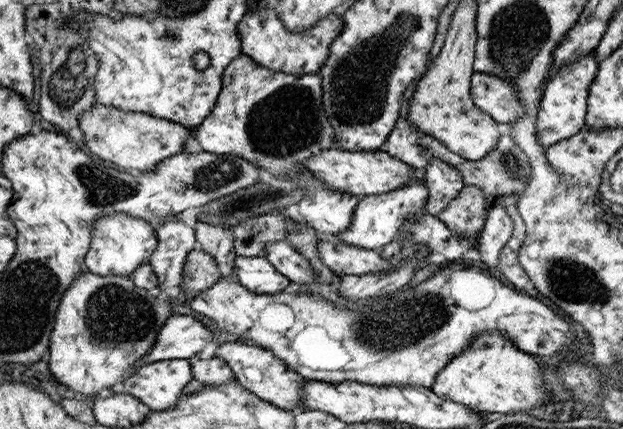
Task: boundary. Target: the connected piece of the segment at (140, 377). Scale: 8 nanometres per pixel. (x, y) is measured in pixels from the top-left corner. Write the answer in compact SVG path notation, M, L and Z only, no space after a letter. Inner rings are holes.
M170 359L145 364L123 383L123 394L134 396L147 404L152 411L165 411L173 407L183 396L183 389L193 379L193 365L188 359Z

